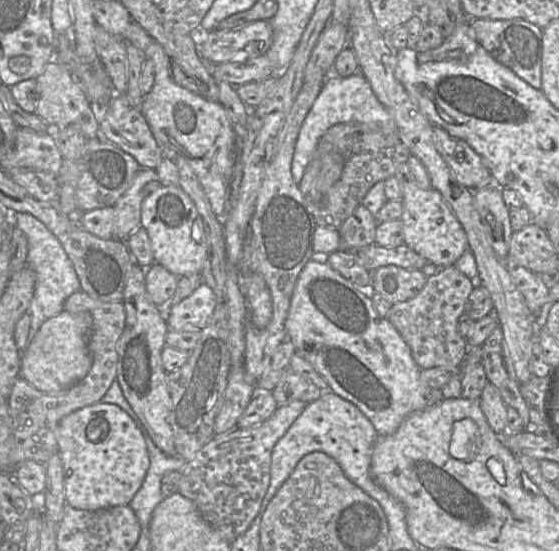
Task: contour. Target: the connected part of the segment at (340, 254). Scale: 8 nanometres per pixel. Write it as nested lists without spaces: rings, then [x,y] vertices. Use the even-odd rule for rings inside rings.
[[[337,250],[327,256],[327,263],[342,277],[358,288],[367,290],[371,286],[372,272],[358,263],[355,252]]]

